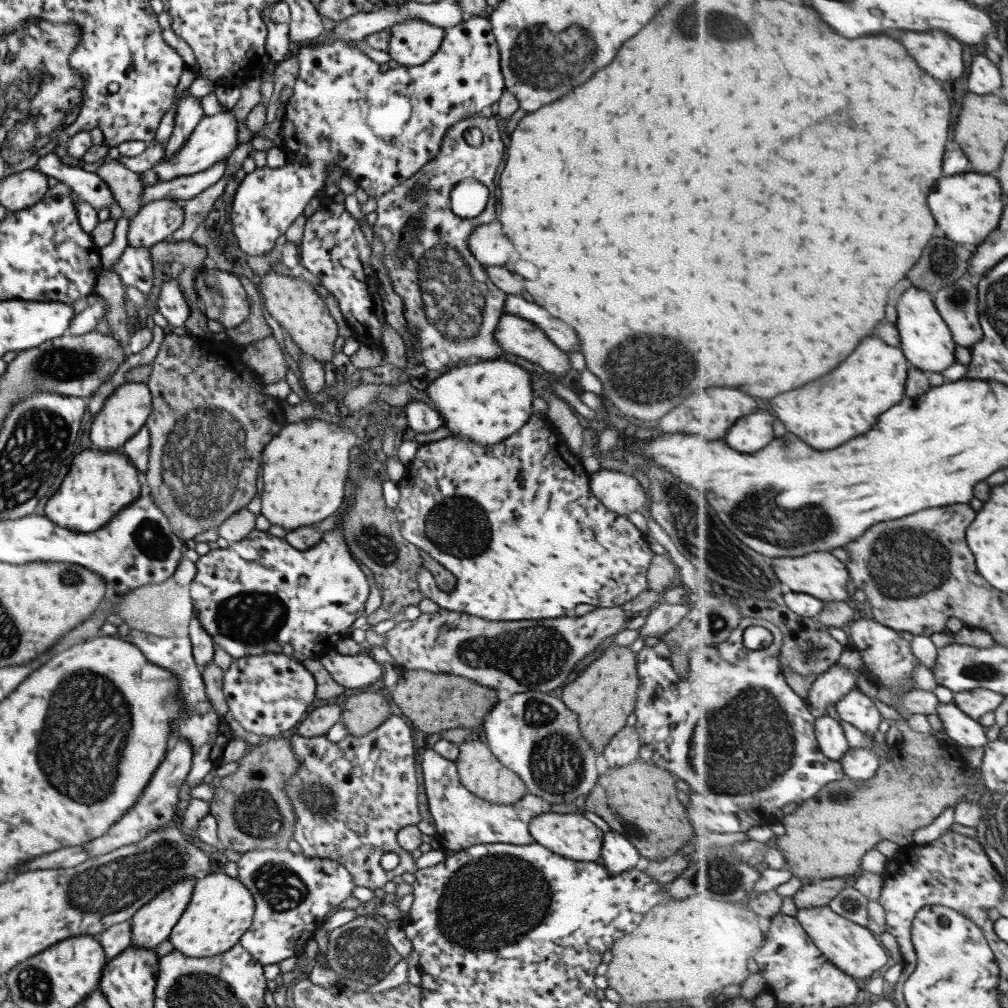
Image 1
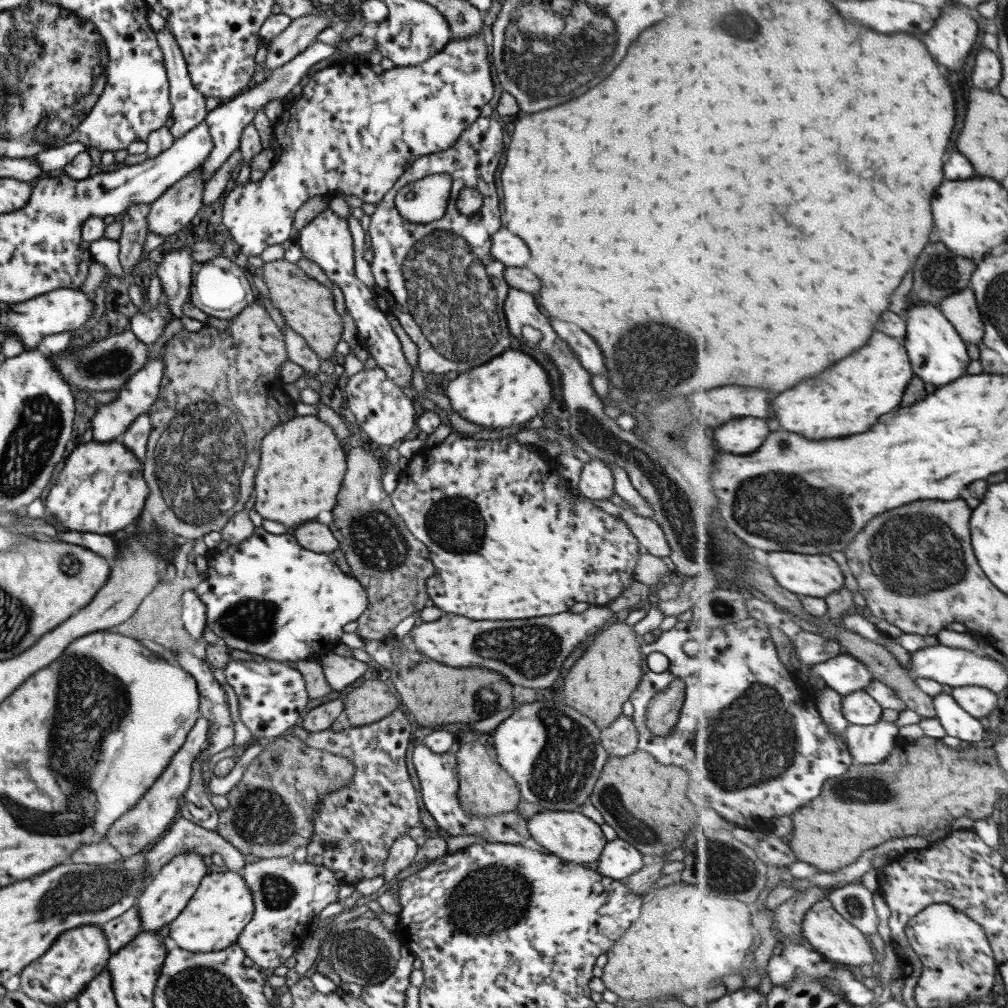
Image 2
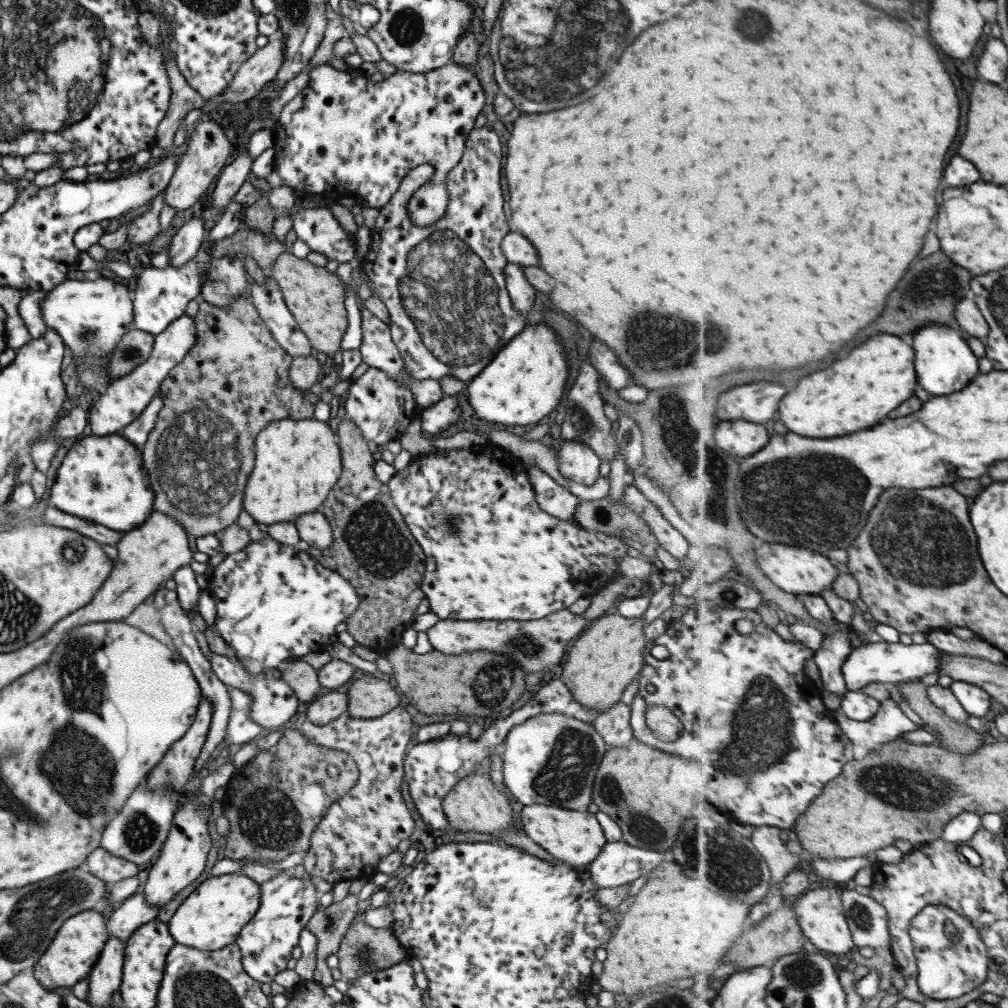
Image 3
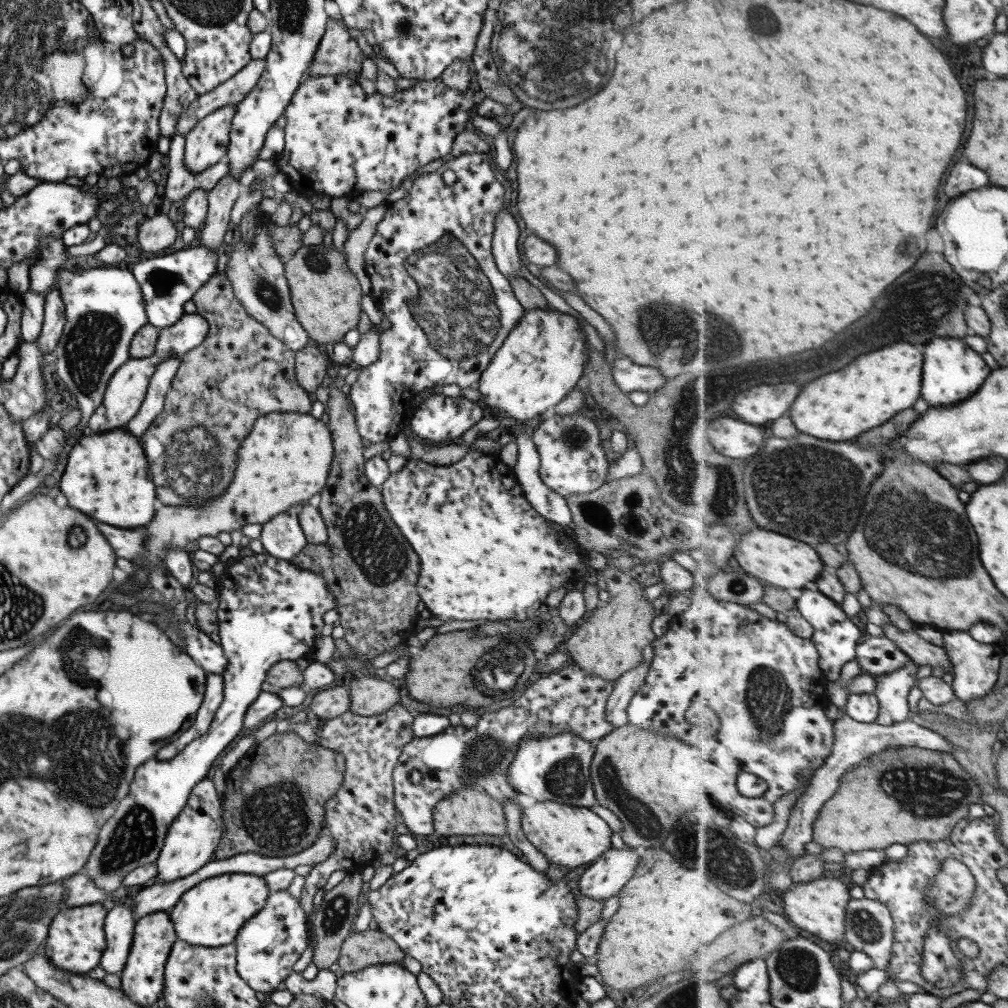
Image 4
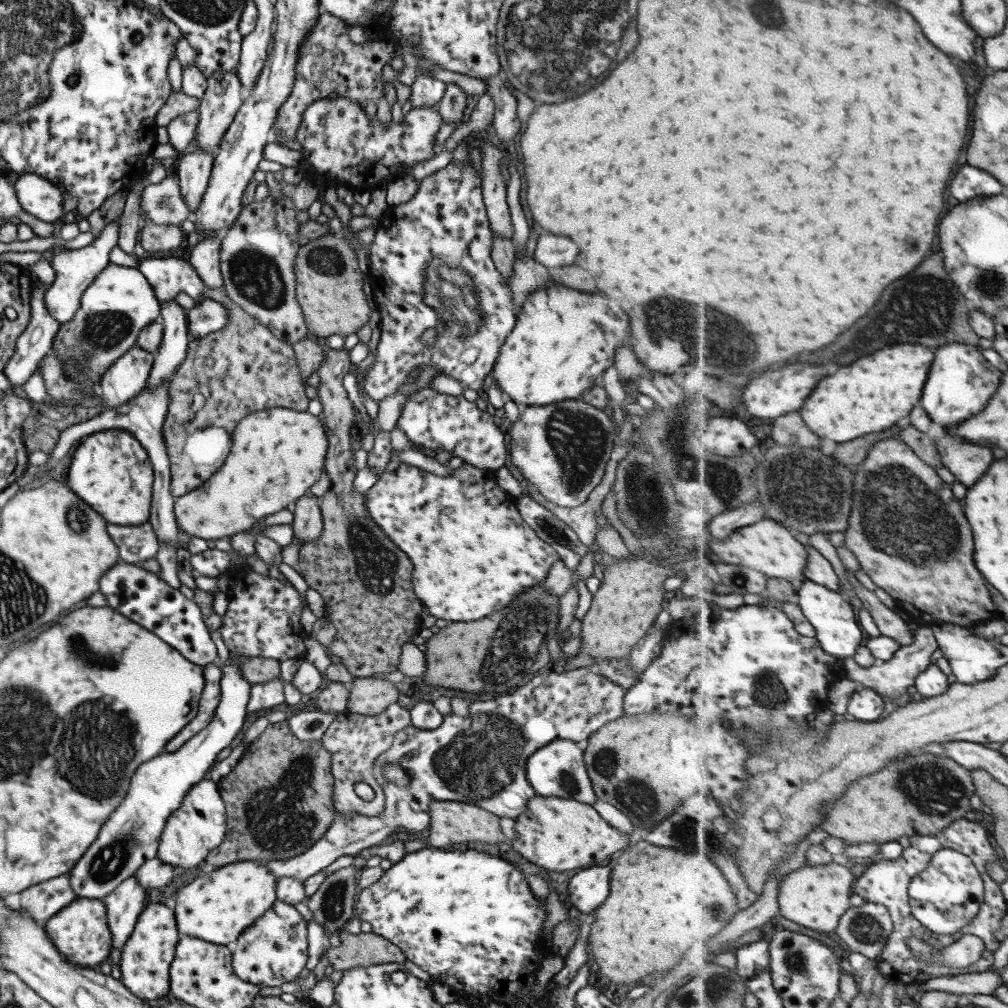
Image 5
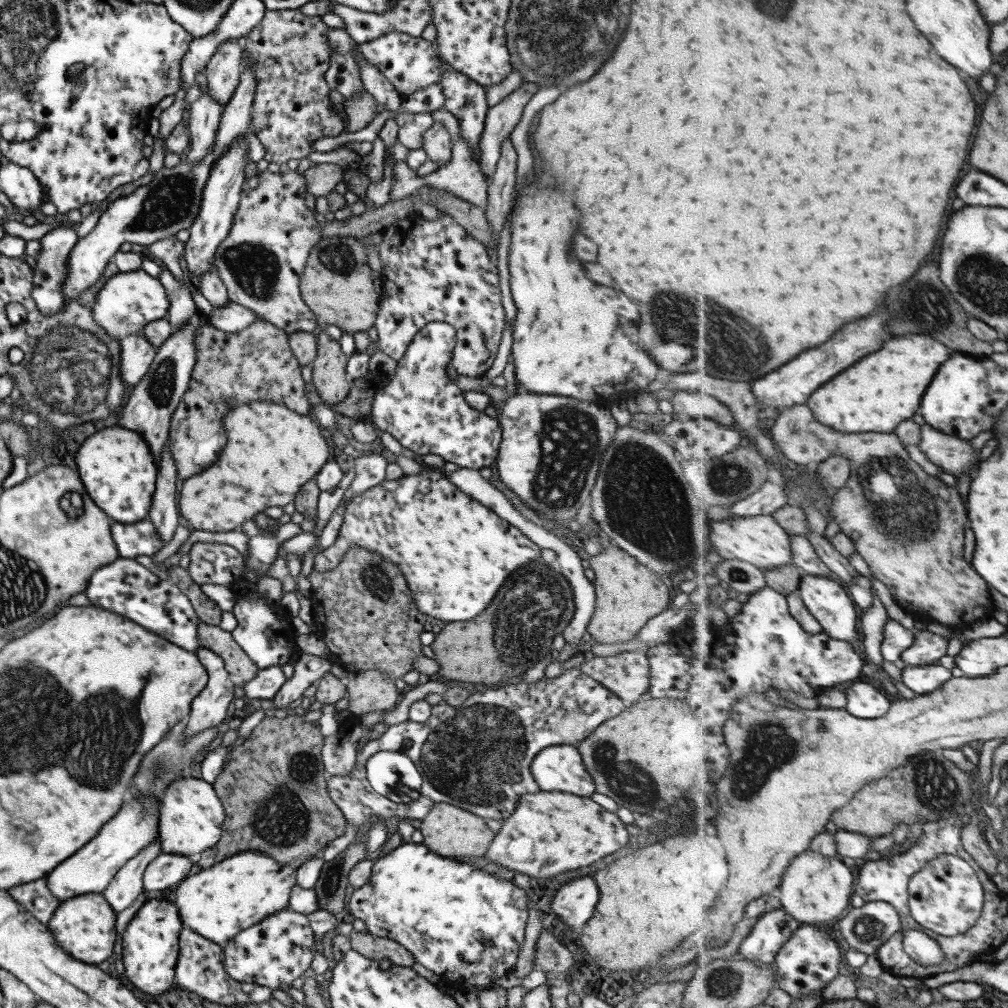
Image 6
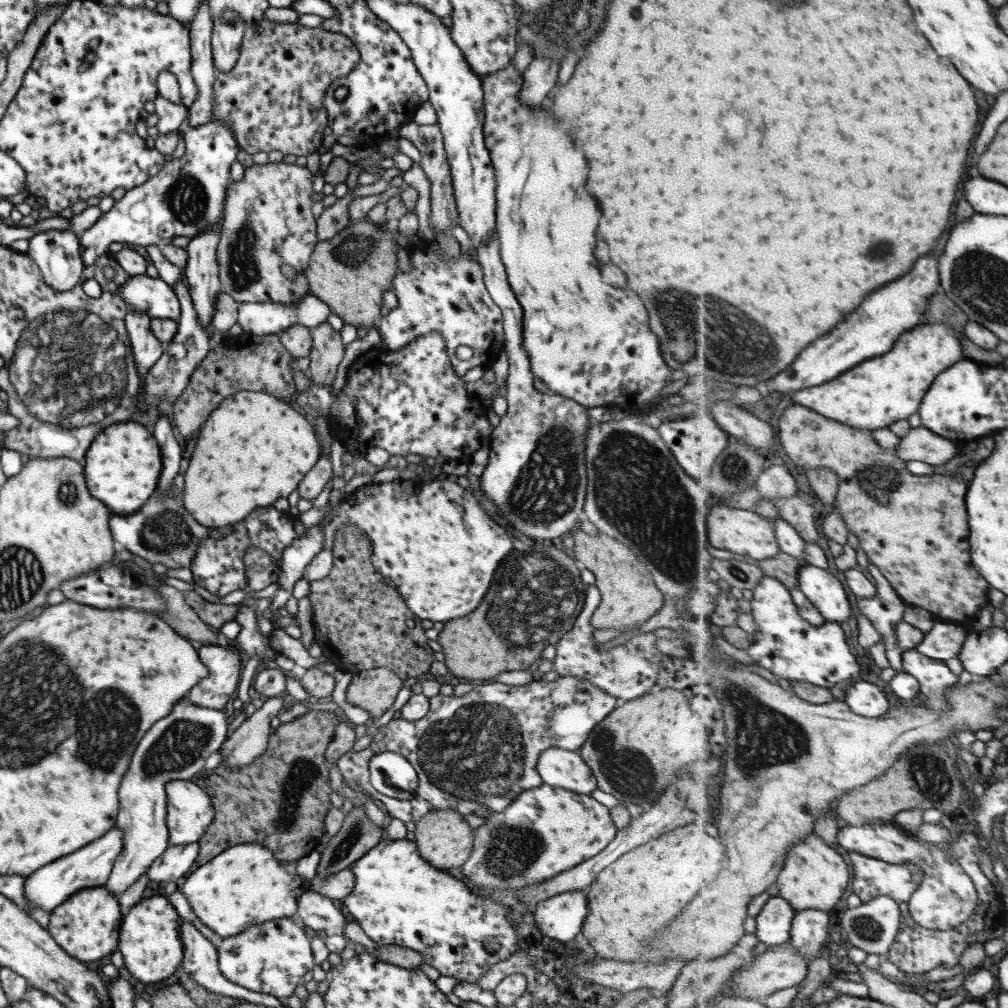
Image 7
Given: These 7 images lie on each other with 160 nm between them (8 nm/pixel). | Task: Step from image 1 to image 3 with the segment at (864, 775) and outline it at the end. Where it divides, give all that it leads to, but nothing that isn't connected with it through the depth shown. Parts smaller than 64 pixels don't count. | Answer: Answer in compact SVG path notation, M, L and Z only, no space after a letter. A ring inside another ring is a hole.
M893 698L881 703L880 710L871 720L851 720L840 711L834 719L855 745L870 752L879 750L885 743L898 739L906 732L922 727L909 720Z

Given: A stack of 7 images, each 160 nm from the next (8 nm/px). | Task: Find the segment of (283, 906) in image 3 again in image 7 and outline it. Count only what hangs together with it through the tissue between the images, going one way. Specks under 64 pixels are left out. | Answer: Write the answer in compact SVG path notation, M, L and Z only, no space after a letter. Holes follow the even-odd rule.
M295 915L277 918L275 920L266 920L261 924L246 928L238 935L225 937L221 944L216 947L218 969L220 973L233 984L238 984L247 990L261 992L285 999L293 997L293 988L302 982L302 976L309 972L314 965L312 961L315 953L310 946L310 938L303 931L303 924Z

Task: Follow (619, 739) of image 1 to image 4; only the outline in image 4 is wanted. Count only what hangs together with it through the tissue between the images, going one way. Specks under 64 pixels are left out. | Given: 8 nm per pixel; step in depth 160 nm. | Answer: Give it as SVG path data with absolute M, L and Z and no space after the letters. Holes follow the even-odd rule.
M641 660L636 667L620 674L613 682L611 693L607 697L607 705L605 705L606 719L612 728L627 724L625 708L633 694L641 686L647 671L648 664Z

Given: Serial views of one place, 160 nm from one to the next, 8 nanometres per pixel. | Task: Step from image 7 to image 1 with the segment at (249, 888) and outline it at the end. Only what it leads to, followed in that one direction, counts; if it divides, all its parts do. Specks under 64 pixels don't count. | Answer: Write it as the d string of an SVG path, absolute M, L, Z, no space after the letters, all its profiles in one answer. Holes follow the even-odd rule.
M209 873L196 879L193 894L187 903L187 908L177 919L169 933L169 942L172 948L185 954L185 956L203 958L220 955L228 951L234 944L238 943L240 936L249 928L254 913L254 900L251 893L236 878L229 877L225 873Z

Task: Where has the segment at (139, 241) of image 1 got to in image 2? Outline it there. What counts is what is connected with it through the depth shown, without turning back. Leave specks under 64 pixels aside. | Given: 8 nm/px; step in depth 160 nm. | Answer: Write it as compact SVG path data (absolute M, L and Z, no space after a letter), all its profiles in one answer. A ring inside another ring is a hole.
M199 166L183 175L175 184L167 187L167 190L162 192L161 196L158 196L157 200L150 204L149 213L147 214L147 219L145 219L148 232L153 231L166 237L181 230L193 219L193 216L197 214L202 205L203 185L202 168Z

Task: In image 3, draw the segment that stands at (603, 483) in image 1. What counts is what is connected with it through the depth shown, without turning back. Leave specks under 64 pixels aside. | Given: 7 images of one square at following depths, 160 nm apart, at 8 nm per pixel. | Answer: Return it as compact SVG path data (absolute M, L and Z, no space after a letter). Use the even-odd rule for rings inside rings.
M561 439L558 449L553 452L559 474L575 484L593 484L599 476L598 456L584 444Z

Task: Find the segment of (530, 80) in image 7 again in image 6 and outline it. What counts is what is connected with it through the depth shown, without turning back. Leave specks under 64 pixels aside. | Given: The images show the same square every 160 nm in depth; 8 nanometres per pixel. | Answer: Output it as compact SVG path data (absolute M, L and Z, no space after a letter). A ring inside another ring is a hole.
M522 82L516 90L506 95L498 104L488 108L483 130L477 141L480 155L478 167L485 176L487 184L495 170L497 159L500 157L501 142L515 128L525 105L537 91L535 84Z

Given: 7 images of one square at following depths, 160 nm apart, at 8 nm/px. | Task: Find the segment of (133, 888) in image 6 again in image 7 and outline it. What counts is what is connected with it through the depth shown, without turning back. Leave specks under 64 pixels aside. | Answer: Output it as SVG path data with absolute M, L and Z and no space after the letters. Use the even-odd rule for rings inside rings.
M186 697L177 700L167 716L156 720L147 732L137 742L137 748L131 754L129 768L125 776L121 778L118 786L118 811L115 817L115 824L123 833L122 849L116 856L109 876L104 884L110 895L115 898L131 884L138 876L146 872L147 867L168 847L168 830L165 824L166 817L166 794L164 793L165 783L195 779L198 772L202 770L205 758L220 748L227 734L227 719L220 710L209 708L197 708L189 703Z

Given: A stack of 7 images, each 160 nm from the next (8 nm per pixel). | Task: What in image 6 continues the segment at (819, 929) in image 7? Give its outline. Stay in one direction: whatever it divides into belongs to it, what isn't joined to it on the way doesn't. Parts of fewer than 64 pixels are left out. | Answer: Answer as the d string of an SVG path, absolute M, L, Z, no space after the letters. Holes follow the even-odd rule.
M800 923L800 927L776 956L780 987L786 990L793 1000L805 998L817 991L823 992L824 988L839 976L841 960L843 960L841 948L827 932L819 930L817 925Z

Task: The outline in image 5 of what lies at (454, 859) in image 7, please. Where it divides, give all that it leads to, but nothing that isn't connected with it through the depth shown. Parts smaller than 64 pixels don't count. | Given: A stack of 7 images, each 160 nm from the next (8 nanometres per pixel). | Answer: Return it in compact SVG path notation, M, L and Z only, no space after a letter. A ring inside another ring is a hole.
M453 800L431 801L428 806L428 828L425 831L425 842L435 849L449 850L453 844L465 842L485 842L485 844L500 844L506 841L500 831L498 816L475 806Z

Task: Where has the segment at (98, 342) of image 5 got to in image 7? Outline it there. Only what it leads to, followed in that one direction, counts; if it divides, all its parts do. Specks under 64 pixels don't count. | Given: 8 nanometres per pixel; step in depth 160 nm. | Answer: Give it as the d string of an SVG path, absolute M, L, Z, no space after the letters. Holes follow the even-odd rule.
M155 275L129 277L120 288L120 297L126 310L143 311L150 319L177 320L180 315L180 304L172 288Z

